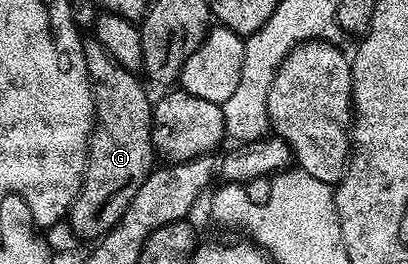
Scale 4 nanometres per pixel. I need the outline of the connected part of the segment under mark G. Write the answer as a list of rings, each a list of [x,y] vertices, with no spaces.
[[[93,36],[83,41],[84,56],[94,89],[94,130],[86,157],[86,175],[80,192],[70,206],[68,221],[79,239],[101,240],[122,219],[132,196],[156,166],[154,141],[150,135],[152,98],[142,87],[143,79],[135,71],[117,62]]]

